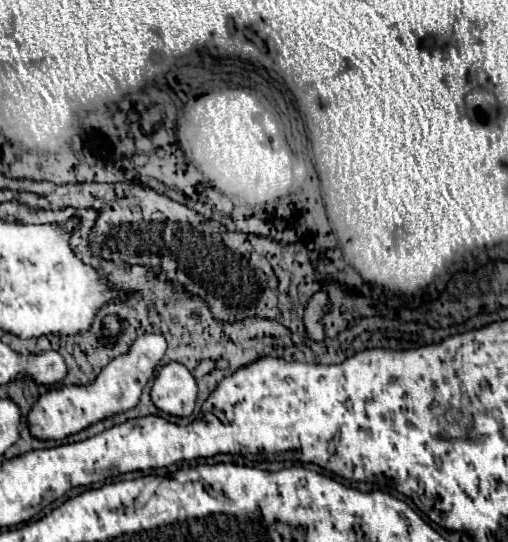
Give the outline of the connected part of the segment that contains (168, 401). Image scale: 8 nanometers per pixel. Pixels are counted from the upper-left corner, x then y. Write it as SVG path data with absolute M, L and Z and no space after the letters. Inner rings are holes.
M178 362L162 366L154 378L150 398L154 406L172 416L190 416L196 404L198 386L194 376Z

